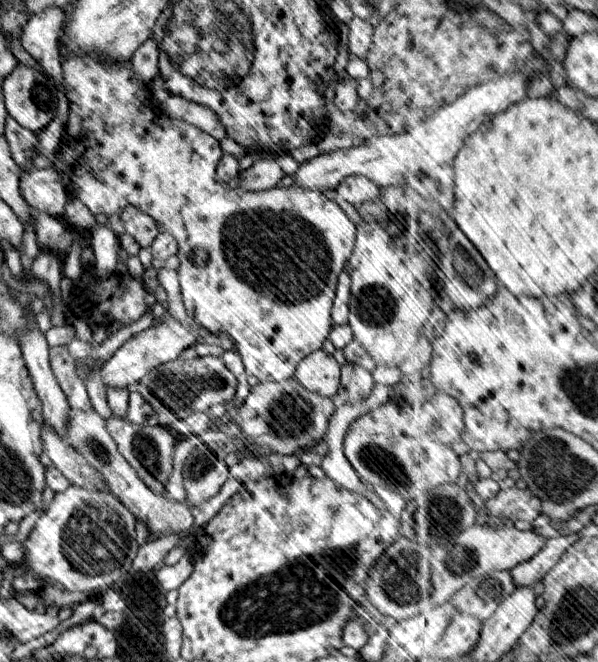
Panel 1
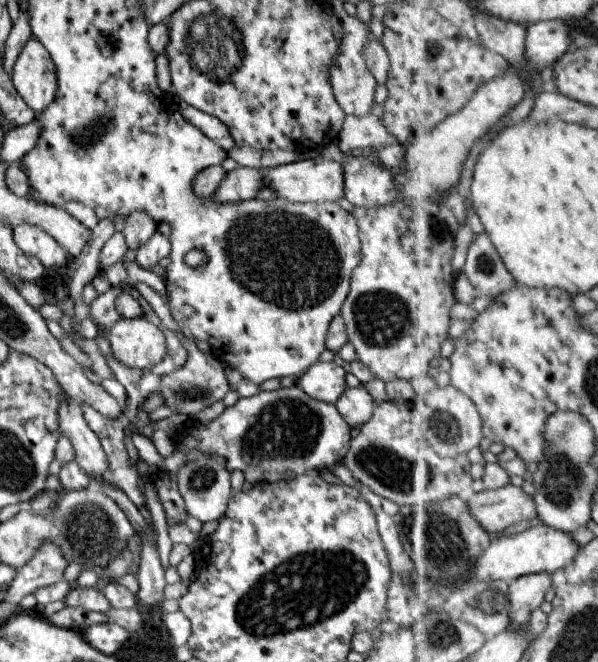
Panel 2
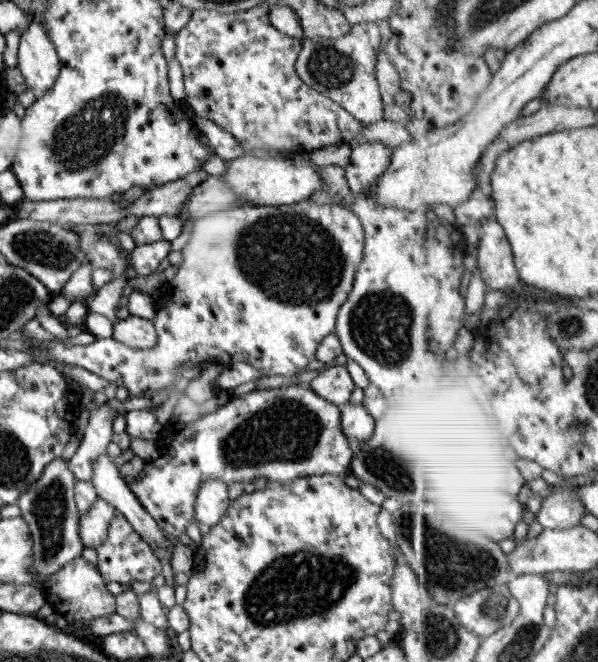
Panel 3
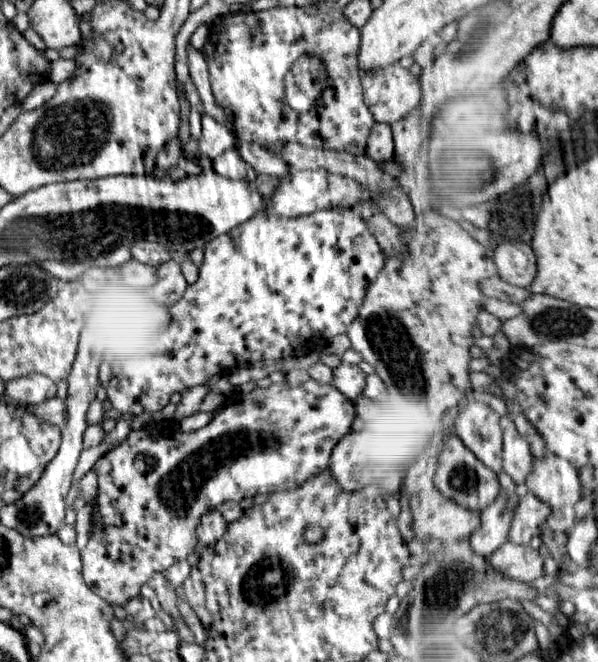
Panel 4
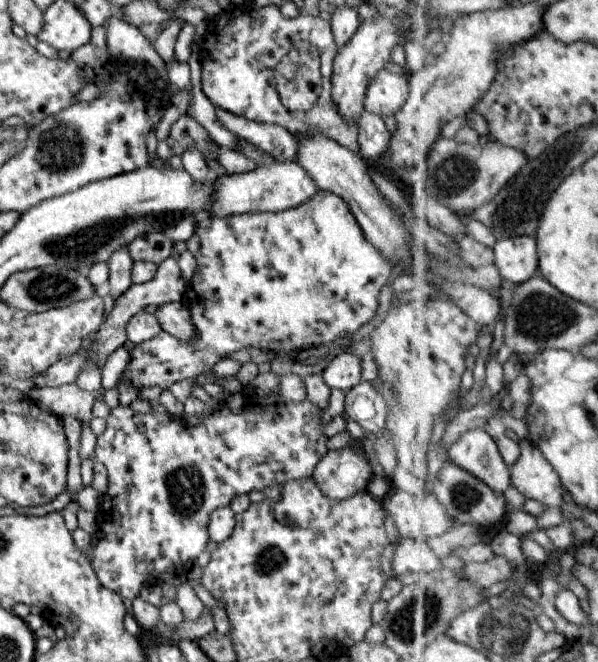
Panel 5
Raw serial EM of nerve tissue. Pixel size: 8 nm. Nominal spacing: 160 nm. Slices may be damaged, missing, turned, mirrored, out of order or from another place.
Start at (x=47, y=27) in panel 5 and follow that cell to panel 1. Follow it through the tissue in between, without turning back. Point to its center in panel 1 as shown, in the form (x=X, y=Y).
(x=29, y=96)

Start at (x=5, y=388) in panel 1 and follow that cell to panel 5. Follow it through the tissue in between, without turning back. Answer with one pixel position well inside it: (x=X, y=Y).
(x=12, y=448)

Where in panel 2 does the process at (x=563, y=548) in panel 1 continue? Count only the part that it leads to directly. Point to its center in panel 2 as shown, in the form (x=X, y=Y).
(x=528, y=594)

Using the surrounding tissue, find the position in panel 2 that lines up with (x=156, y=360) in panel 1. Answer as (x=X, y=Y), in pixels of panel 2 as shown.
(x=152, y=361)

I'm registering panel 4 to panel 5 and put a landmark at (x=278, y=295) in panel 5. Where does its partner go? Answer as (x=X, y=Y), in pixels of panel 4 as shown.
(x=282, y=303)

